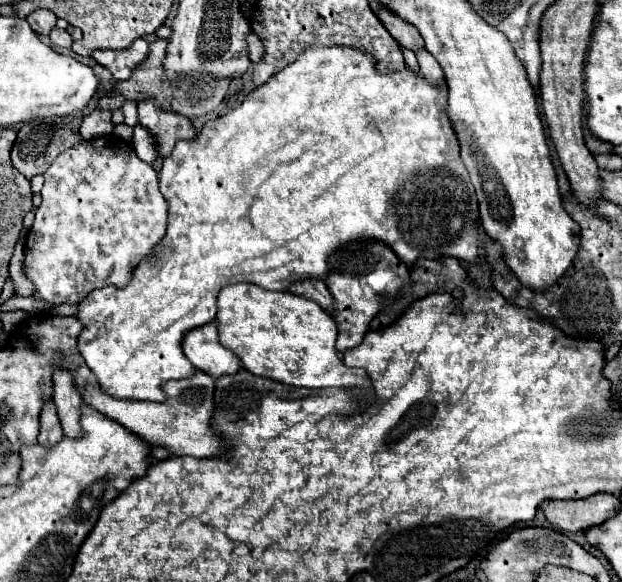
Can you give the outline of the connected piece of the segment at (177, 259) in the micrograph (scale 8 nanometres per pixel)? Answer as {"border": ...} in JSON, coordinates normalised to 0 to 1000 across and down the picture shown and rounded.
{"border":[[[497,79],[474,107],[461,110],[449,127],[439,127],[423,148],[407,151],[391,175],[368,189],[362,199],[333,210],[320,230],[307,241],[288,241],[272,268],[262,271],[256,292],[256,323],[272,347],[268,399],[246,433],[214,460],[211,481],[201,495],[172,491],[166,498],[150,498],[121,536],[121,546],[133,557],[133,567],[124,581],[127,608],[143,622],[143,636],[156,646],[159,663],[169,677],[188,687],[240,687],[240,691],[268,691],[262,674],[262,656],[307,649],[317,632],[291,601],[297,574],[310,564],[330,560],[346,550],[349,540],[349,505],[355,495],[381,485],[413,488],[426,498],[465,498],[468,488],[484,481],[523,481],[529,471],[529,440],[535,440],[551,423],[574,412],[609,412],[625,423],[641,447],[654,457],[664,457],[674,443],[709,447],[735,443],[744,450],[770,450],[770,405],[773,405],[773,371],[764,323],[754,309],[751,289],[741,278],[738,241],[732,220],[719,199],[719,144],[693,144],[677,127],[651,117],[641,124],[613,124],[603,100],[587,93],[577,82],[561,79]]]}

